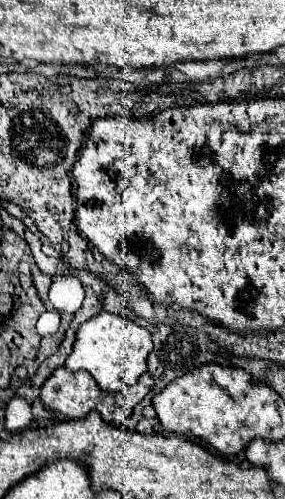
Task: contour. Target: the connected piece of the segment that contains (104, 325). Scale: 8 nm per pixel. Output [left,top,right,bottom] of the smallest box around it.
[64,312,152,392]

